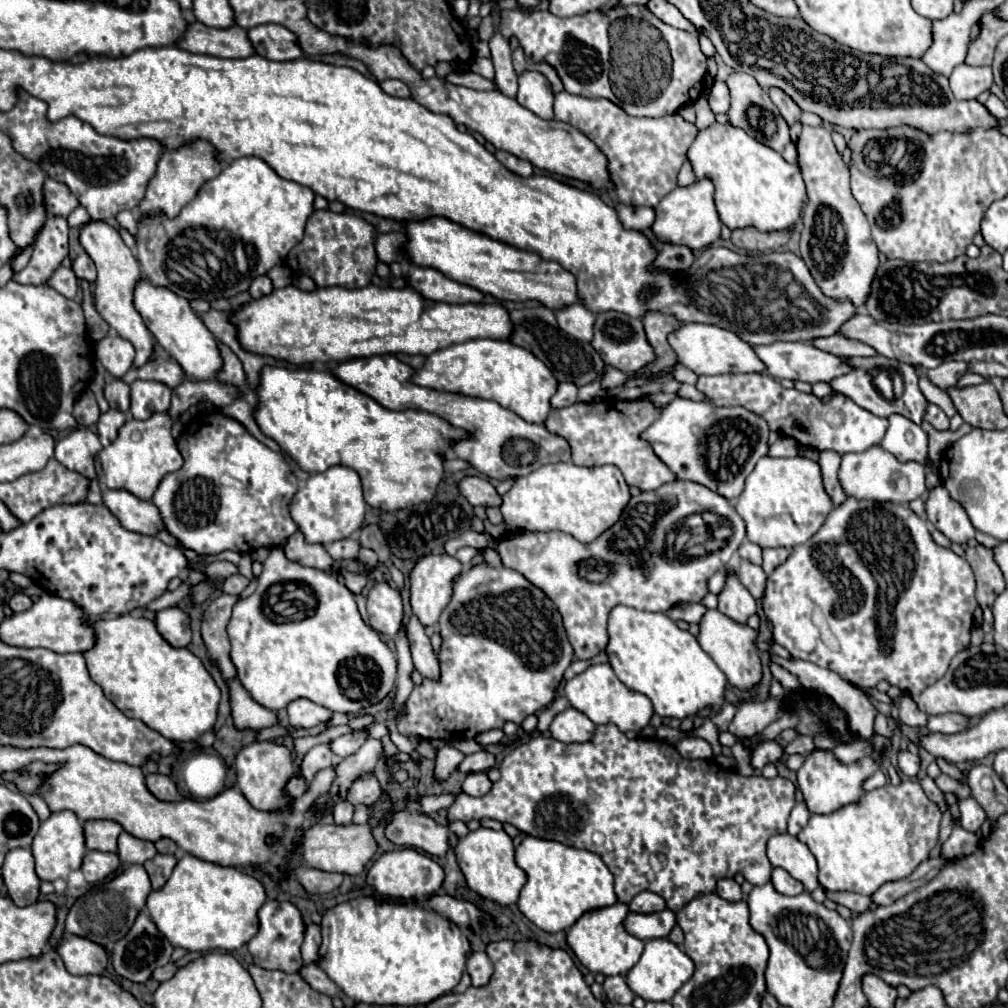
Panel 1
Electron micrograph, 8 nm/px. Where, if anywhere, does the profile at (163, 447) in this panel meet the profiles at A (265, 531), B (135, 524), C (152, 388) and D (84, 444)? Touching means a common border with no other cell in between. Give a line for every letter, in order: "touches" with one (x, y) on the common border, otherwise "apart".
A: touches (170, 472)
B: touches (129, 492)
C: touches (148, 416)
D: touches (98, 470)

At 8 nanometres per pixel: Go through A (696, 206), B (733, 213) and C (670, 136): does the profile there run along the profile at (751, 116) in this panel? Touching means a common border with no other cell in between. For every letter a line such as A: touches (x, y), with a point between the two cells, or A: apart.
A: apart
B: touches (754, 138)
C: apart

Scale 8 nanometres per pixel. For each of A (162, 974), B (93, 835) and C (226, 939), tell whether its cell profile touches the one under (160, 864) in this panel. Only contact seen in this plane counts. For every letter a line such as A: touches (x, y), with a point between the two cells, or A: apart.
A: apart
B: apart
C: touches (169, 876)

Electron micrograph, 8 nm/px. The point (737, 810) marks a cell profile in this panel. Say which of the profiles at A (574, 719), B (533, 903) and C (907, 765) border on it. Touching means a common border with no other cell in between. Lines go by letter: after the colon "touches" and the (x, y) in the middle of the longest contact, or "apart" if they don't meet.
A: touches (574, 742)
B: touches (585, 850)
C: apart

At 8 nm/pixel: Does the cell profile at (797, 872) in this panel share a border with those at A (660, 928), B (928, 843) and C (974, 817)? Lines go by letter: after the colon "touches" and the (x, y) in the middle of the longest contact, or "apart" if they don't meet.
A: apart
B: touches (811, 854)
C: apart

